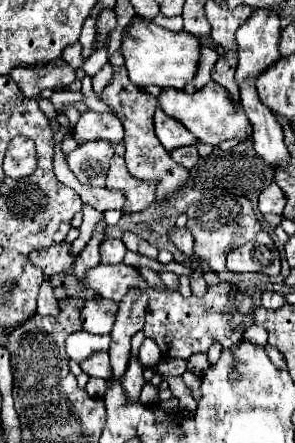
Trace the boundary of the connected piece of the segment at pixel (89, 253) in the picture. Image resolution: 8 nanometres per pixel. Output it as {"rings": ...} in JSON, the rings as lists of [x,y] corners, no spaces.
{"rings":[[[102,221],[102,223],[98,223],[98,227],[96,227],[96,231],[94,231],[92,239],[88,241],[86,249],[80,253],[80,257],[78,257],[78,259],[76,259],[76,263],[74,263],[74,273],[76,273],[80,279],[82,279],[82,275],[86,275],[86,271],[90,271],[90,267],[96,267],[96,265],[100,263],[98,245],[100,245],[100,241],[102,241],[104,227],[106,227],[106,223],[104,223],[104,221]]]}

